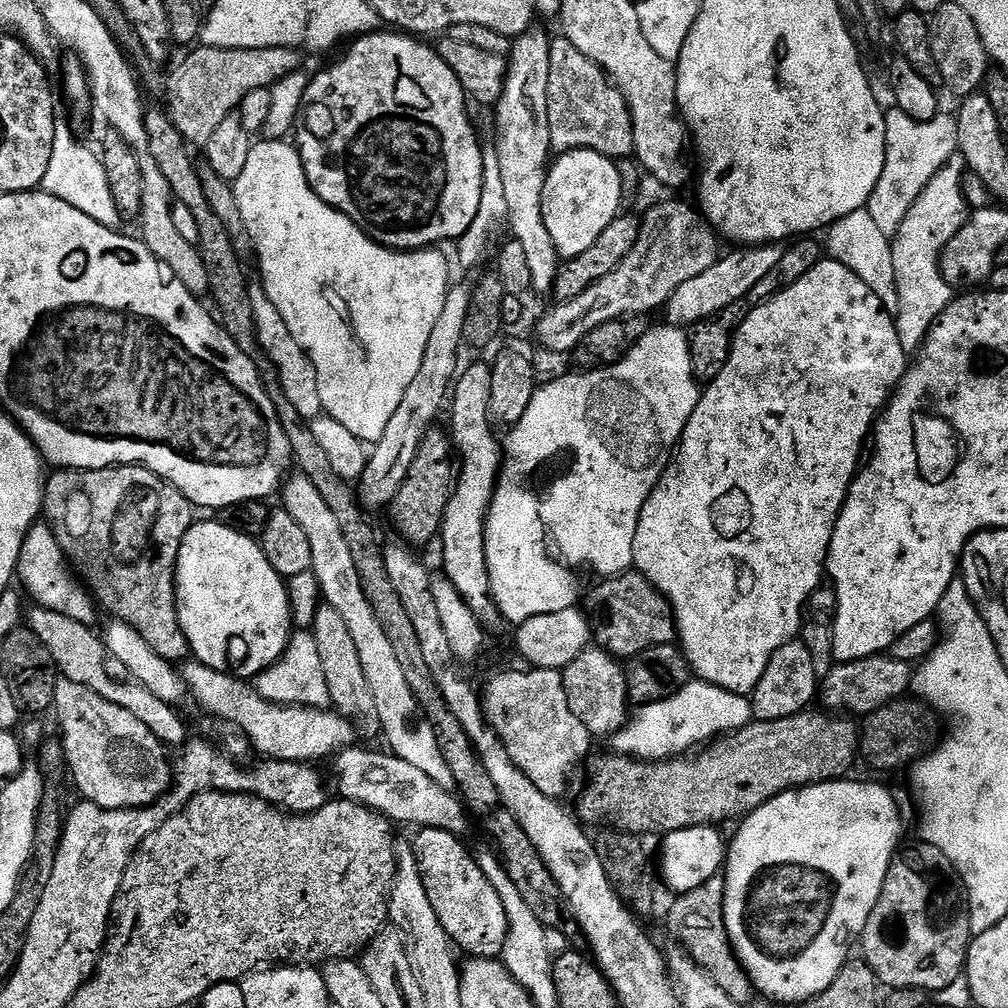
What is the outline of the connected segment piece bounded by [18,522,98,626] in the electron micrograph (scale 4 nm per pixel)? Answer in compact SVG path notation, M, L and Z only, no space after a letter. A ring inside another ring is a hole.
M37 522L26 534L24 545L20 551L18 580L24 583L23 591L36 599L41 608L49 608L58 614L66 614L66 618L74 618L74 622L95 625L97 601L93 593L78 579L69 559L64 555L51 524Z

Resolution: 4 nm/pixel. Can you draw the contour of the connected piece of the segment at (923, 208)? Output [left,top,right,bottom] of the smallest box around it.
[891,154,970,354]

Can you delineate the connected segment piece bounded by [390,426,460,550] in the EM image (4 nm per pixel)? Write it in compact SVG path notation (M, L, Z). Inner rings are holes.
M440 426L429 428L422 446L418 448L418 458L414 458L414 466L410 468L406 482L402 482L402 490L398 490L390 506L397 530L405 536L403 539L413 549L421 550L420 548L426 547L432 539L436 540L441 535L448 500L456 489L459 475L458 453L451 435L445 429L443 432Z

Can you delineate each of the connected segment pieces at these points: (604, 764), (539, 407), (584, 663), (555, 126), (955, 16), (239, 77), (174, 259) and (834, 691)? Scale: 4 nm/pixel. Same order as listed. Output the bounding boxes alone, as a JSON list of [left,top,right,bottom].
[[578,710,861,834],[485,326,702,626],[562,646,629,738],[548,40,635,161],[928,2,990,98],[168,46,304,146],[138,155,210,298],[822,654,914,718]]

